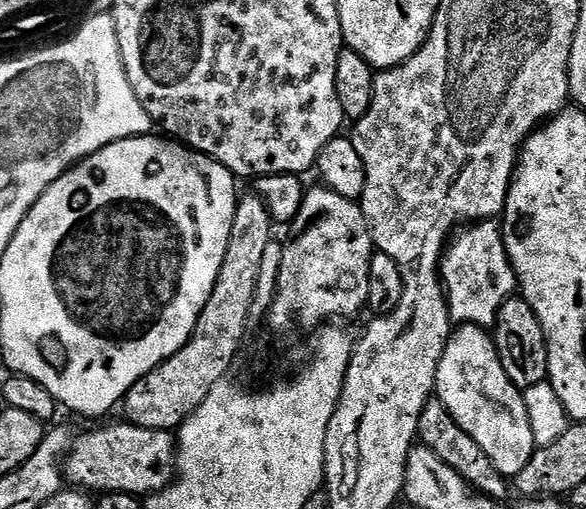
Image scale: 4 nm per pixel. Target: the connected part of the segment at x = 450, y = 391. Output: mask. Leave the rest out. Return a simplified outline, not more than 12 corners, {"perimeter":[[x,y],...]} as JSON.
{"perimeter":[[461,324],[435,396],[502,476],[536,450],[488,329]]}

